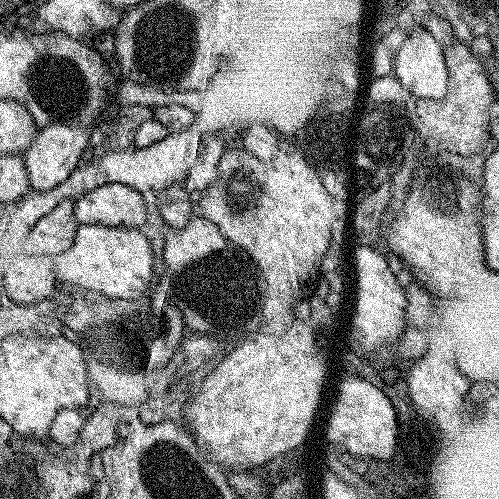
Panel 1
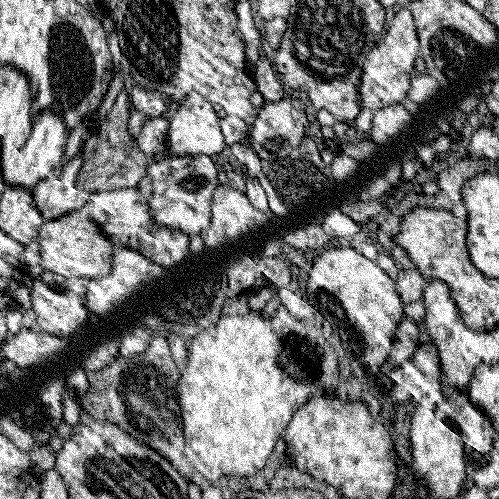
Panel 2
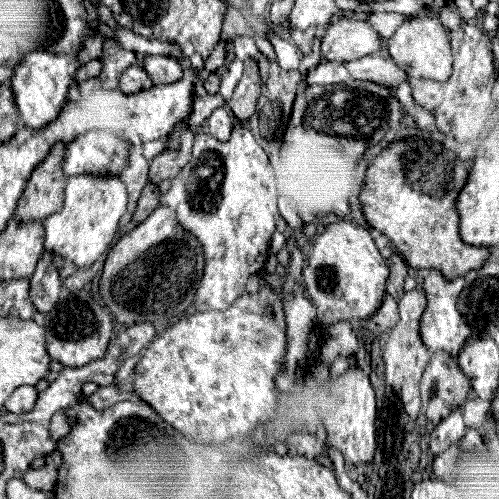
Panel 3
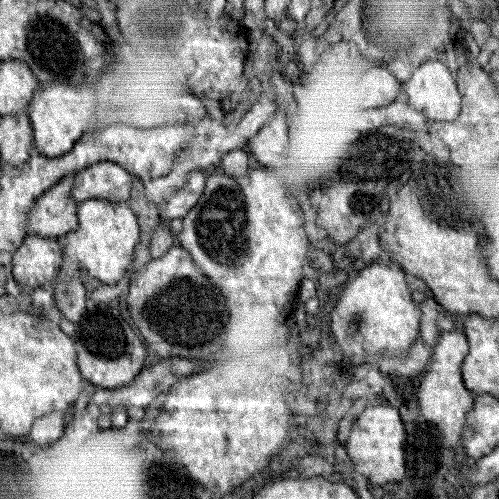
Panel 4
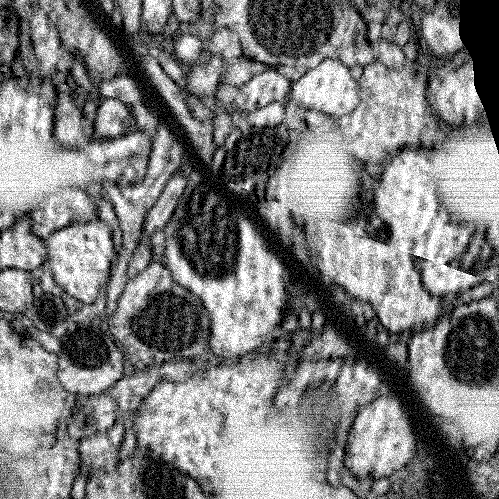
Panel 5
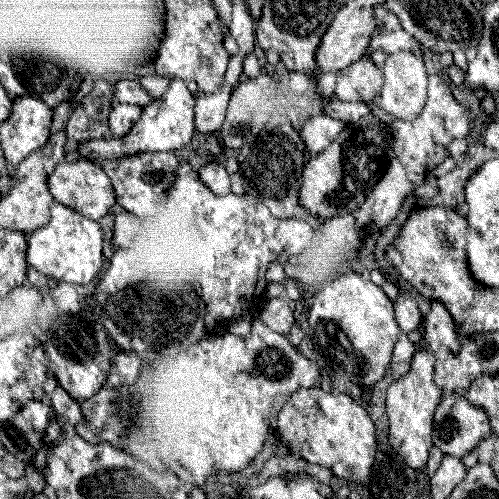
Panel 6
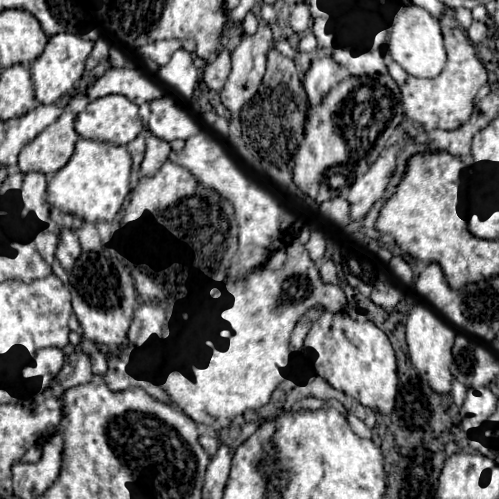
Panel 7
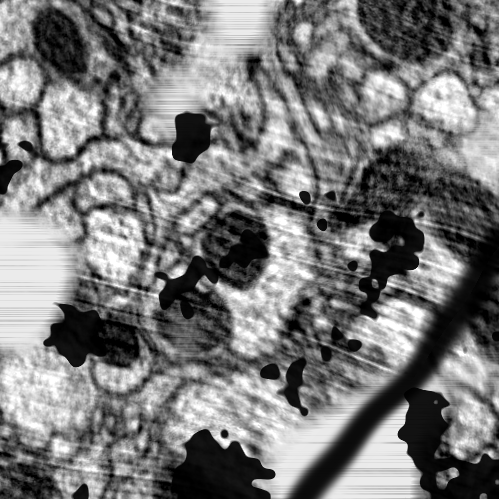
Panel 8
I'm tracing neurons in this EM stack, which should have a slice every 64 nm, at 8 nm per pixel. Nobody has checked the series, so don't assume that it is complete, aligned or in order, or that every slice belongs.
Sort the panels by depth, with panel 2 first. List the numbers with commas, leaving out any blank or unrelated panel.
2, 6, 7, 1, 3, 4, 8, 5

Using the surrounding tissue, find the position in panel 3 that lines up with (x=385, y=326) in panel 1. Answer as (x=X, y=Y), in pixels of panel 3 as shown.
(x=373, y=296)

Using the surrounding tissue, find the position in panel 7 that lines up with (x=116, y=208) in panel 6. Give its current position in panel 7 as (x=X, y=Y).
(x=146, y=135)

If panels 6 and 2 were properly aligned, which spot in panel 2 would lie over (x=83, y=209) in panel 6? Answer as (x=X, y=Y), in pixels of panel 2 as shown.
(x=152, y=252)

